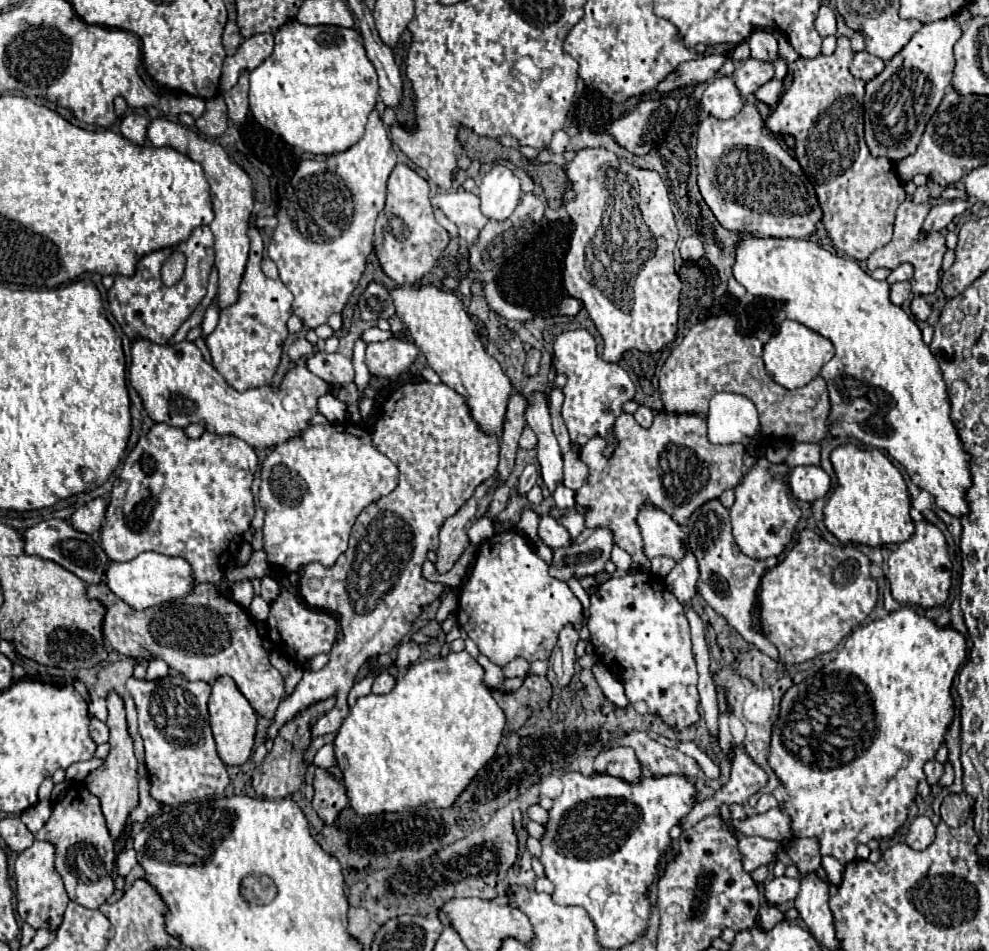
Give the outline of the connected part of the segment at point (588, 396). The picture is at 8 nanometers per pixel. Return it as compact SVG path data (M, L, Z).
M572 329L560 333L554 341L554 355L552 367L558 375L566 375L568 383L564 385L564 403L562 403L562 417L568 427L572 443L584 447L592 437L602 437L606 441L604 455L612 457L618 447L618 439L614 435L614 423L618 415L624 413L622 405L636 395L636 385L632 383L630 375L618 365L608 363L596 353L596 341L586 329Z

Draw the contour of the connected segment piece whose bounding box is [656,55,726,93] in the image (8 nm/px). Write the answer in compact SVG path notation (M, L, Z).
M702 55L698 59L684 61L666 79L662 79L656 85L656 91L658 93L670 93L670 91L680 89L680 87L688 87L688 85L696 87L700 83L706 83L706 81L714 79L714 75L722 67L724 59L726 59L724 55L708 55L708 57Z

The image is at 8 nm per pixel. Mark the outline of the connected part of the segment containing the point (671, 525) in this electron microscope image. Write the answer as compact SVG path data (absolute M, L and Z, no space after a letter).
M642 505L640 513L636 517L636 523L642 531L642 539L644 539L644 547L646 547L644 551L650 559L656 555L666 555L676 561L682 559L684 531L666 511Z

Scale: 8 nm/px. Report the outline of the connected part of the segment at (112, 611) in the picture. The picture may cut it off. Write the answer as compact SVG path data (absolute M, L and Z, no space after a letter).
M104 583L88 585L86 591L88 599L98 599L106 609L102 633L116 653L130 659L164 659L170 669L182 673L184 679L204 681L208 685L214 685L218 677L228 675L260 717L266 717L268 721L274 719L278 705L284 699L284 677L270 665L254 619L242 611L238 603L220 595L216 585L196 585L188 597L166 601L144 611L126 607L126 603L122 603Z

